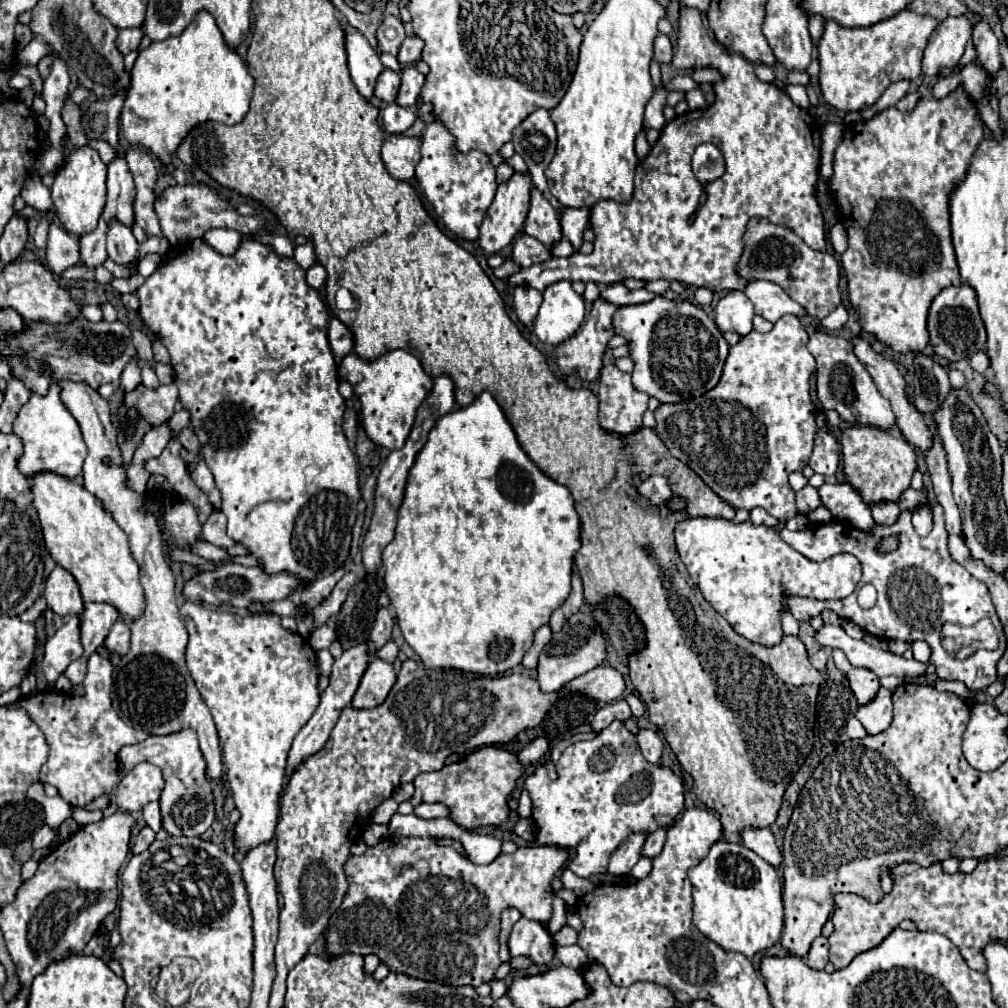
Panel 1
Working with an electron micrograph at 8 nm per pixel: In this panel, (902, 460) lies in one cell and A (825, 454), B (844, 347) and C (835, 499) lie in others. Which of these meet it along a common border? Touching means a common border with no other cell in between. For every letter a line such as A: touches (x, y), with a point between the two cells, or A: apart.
A: touches (839, 452)
B: touches (871, 426)
C: touches (857, 492)

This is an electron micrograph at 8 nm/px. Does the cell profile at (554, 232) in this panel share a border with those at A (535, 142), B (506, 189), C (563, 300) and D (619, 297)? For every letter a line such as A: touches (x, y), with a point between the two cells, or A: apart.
A: touches (546, 197)
B: touches (528, 208)
C: apart
D: apart

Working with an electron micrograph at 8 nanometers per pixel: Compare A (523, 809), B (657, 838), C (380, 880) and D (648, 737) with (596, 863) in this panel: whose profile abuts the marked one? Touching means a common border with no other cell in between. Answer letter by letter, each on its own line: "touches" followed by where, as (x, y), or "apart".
A: touches (531, 801)
B: touches (657, 829)
C: touches (558, 847)
D: touches (643, 755)

